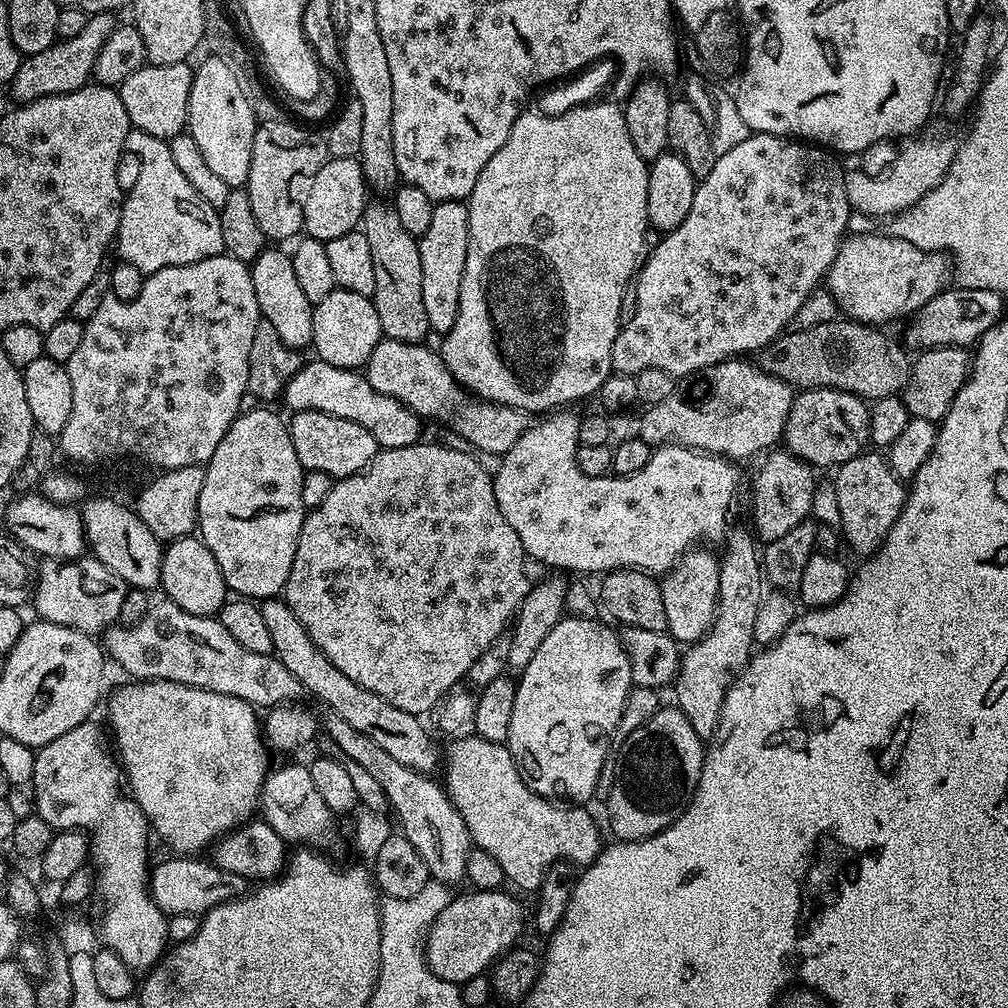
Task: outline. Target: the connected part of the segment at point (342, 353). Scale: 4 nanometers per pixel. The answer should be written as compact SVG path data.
M336 287L312 309L311 347L316 348L315 355L330 362L330 366L363 369L370 354L374 354L374 350L380 345L381 339L378 310L374 310L369 297Z

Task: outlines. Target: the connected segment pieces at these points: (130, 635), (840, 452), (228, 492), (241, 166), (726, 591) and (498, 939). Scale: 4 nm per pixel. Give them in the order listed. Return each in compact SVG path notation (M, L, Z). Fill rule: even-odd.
M171 602L163 603L153 603L148 613L137 624L113 626L103 633L102 647L105 653L110 657L111 663L113 660L122 671L132 675L129 677L137 681L169 680L210 690L214 694L230 694L242 698L257 710L271 710L281 704L299 701L305 695L302 682L298 682L298 678L294 678L294 674L290 674L290 670L282 666L276 655L254 654L246 650L246 646L234 642L234 637L226 631L226 626L222 626L222 622L216 616L186 614L182 606Z
M805 388L797 391L786 418L783 447L799 460L811 464L813 469L835 469L865 451L869 443L869 409L859 396L840 389Z
M256 406L260 408L252 408L249 410L241 411L240 415L237 416L236 420L230 426L230 430L226 430L226 434L222 438L222 442L218 442L218 450L214 450L214 454L208 459L208 463L204 468L204 481L202 482L202 498L198 498L198 535L201 540L203 540L204 545L208 547L210 550L210 554L214 554L214 562L218 562L218 570L222 570L222 578L225 582L228 583L229 589L237 597L247 598L253 602L259 602L261 600L271 600L273 598L279 597L281 593L284 591L284 587L286 586L286 578L290 578L290 566L294 566L294 550L298 546L298 534L302 530L302 526L304 525L304 518L306 515L306 509L304 503L302 502L302 478L304 477L304 467L302 466L302 462L298 462L298 454L294 451L294 442L290 438L290 434L288 433L288 424L285 421L280 421L278 417L275 416L274 413L271 412L271 407L268 406Z
M217 56L205 57L200 65L195 65L192 74L186 130L194 142L198 142L198 150L202 150L202 158L206 158L210 170L214 170L230 190L244 188L250 178L250 154L254 150L258 117L248 101L249 93L244 92L236 77L237 69Z
M729 527L722 541L724 556L719 557L716 617L712 628L702 639L683 649L680 670L674 681L675 707L680 708L686 718L690 718L694 734L702 738L711 738L716 733L728 687L754 655L754 622L758 619L758 606L766 595L766 579L758 546L756 550L757 541L753 533L745 528Z
M504 890L495 892L467 891L461 896L453 895L449 899L442 914L438 914L436 921L428 928L428 938L424 941L424 956L428 959L430 970L438 978L459 985L475 976L485 975L501 957L515 949L512 947L515 946L516 939L524 932L524 912L520 909L519 902L510 893L503 892Z

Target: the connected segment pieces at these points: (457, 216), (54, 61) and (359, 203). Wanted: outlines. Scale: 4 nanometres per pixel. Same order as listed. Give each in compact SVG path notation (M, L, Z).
M441 200L433 203L434 214L426 234L418 237L422 258L422 303L426 309L426 322L433 333L447 334L458 318L458 298L462 290L462 270L466 270L466 250L470 242L470 214L462 200Z
M93 12L89 15L86 30L81 30L75 38L57 39L46 50L38 50L38 54L21 59L18 74L14 74L10 82L15 103L29 104L38 98L70 94L84 87L93 79L98 54L117 23L117 17L111 12Z
M351 156L325 160L322 170L318 170L318 174L314 174L314 178L307 181L302 199L304 201L303 231L307 235L327 242L334 238L342 238L342 234L357 231L361 227L364 210L370 203L370 189L364 181L364 171L359 159Z

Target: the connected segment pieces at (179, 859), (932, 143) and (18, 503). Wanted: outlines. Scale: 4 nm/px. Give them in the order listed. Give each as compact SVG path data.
M176 854L171 858L173 860L164 860L157 868L155 865L148 877L148 891L152 894L152 900L167 917L178 914L203 917L204 913L209 912L214 906L235 900L246 891L244 877L230 870L217 868L215 863L207 859L200 860L204 858L197 858L192 854Z
M940 136L937 140L916 139L920 138L912 138L905 143L909 144L905 148L902 148L902 154L897 155L894 166L890 166L890 170L886 170L886 174L871 176L865 172L853 170L853 172L849 171L845 175L844 185L846 186L846 198L848 199L848 207L853 213L875 218L875 216L885 215L884 217L887 217L889 214L903 212L904 209L914 206L919 202L931 188L936 188L938 182L942 182L942 178L946 174L950 162L956 156L957 141L952 141L948 136Z
M20 494L15 499L4 512L4 524L7 535L21 548L37 552L40 558L65 562L79 561L85 555L84 518L75 507L58 504L43 494Z

